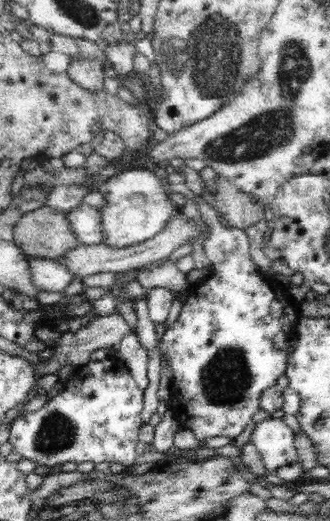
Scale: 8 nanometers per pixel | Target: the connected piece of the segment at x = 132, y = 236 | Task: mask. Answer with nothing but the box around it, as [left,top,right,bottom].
[98,169,179,248]

